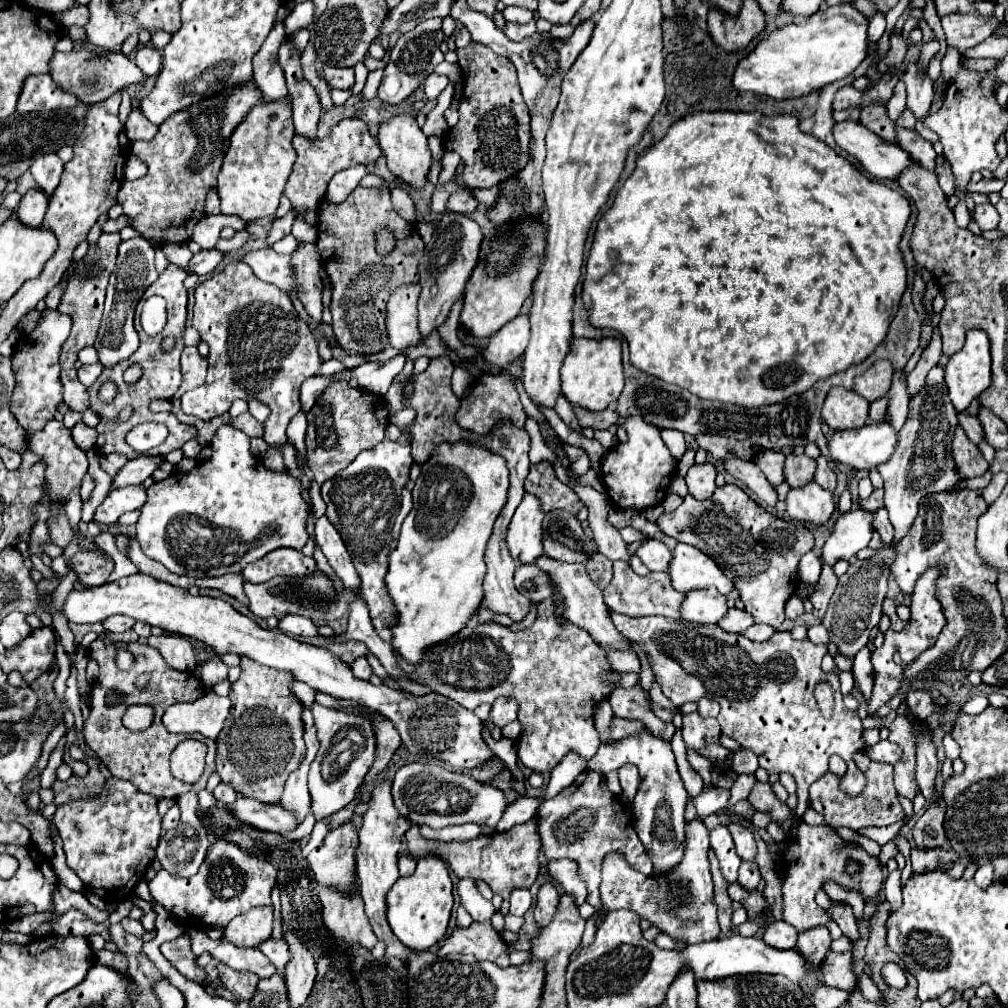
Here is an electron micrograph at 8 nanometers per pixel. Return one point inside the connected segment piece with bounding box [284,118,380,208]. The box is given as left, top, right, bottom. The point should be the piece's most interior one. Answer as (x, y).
(349, 143)

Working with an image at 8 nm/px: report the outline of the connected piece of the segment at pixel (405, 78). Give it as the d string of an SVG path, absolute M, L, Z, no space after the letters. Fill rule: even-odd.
M430 18L418 24L412 32L402 34L390 54L390 64L384 68L384 78L378 88L378 98L388 102L388 104L398 104L404 98L408 98L410 92L414 92L424 78L432 74L436 64L444 60L444 54L440 50L440 44L444 42L444 32L442 32L442 18Z

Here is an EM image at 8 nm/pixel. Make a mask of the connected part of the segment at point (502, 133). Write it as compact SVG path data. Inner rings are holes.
M480 42L458 48L464 90L460 98L460 120L444 136L444 146L456 150L464 160L464 182L470 188L492 188L516 176L530 162L530 112L522 100L516 68L506 56L494 54Z

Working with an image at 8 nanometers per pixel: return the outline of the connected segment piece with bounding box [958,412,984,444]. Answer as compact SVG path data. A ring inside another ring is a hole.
M960 412L958 414L958 422L960 422L960 426L964 428L964 432L968 434L968 438L974 444L980 444L984 440L984 430L982 430L978 418L966 418L966 412Z

